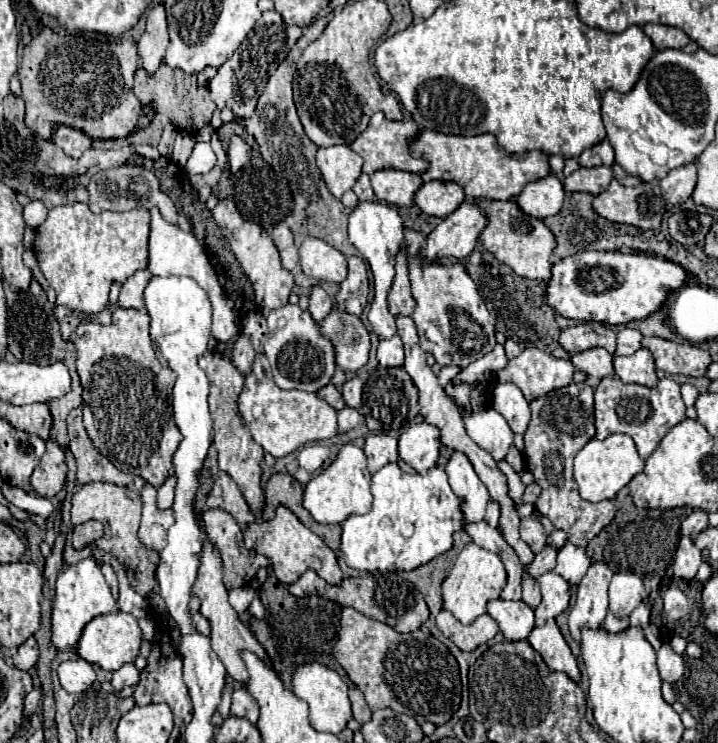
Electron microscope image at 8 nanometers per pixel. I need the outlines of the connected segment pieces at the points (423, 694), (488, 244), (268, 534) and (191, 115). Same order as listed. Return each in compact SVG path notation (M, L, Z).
M342 609L334 657L350 681L364 693L372 711L390 707L396 713L414 717L420 725L426 721L444 725L460 707L458 661L442 641L420 629L398 633L390 625L374 621L356 609Z
M482 201L478 203L480 211L486 215L488 225L480 231L480 243L488 249L498 261L510 265L516 275L526 279L548 281L550 279L550 255L554 251L554 235L544 225L542 219L534 219L526 215L516 201Z
M278 507L276 517L272 521L254 521L244 531L244 543L248 549L270 559L278 581L284 585L296 583L300 579L300 575L308 569L316 571L330 585L340 585L344 581L344 573L338 567L336 553L316 533L312 533L308 527L304 527L298 521L298 517L286 507Z
M162 63L162 67L154 75L146 75L146 71L138 69L136 77L134 77L132 91L134 91L134 95L138 97L138 101L142 105L150 105L154 109L154 119L150 121L150 125L146 129L130 133L126 139L94 141L92 147L96 147L96 149L116 149L116 147L122 147L122 145L140 145L140 143L158 145L162 129L164 129L166 123L172 123L180 131L188 131L190 135L196 135L198 129L202 129L204 125L210 123L212 113L216 111L216 105L210 99L208 89L198 89L196 75L192 75L192 77L190 75L182 75L182 71L174 71L174 69L166 67L164 63Z

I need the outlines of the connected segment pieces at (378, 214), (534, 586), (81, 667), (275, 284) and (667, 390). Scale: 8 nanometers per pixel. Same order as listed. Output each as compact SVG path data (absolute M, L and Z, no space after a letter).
M360 201L348 215L348 237L350 243L360 251L360 255L370 263L374 275L374 301L368 313L368 321L380 339L390 339L392 335L396 335L396 321L386 307L386 295L394 279L394 255L398 253L398 247L402 245L402 237L404 237L402 219L398 211L390 205L378 201Z
M522 573L522 601L528 603L534 609L540 605L540 587L538 587L538 581L534 577L530 577L528 573Z
M70 659L60 663L58 679L68 693L82 693L96 681L96 673L88 661Z
M224 199L216 205L216 209L212 211L212 217L216 221L216 225L230 233L230 247L232 247L232 253L236 257L236 261L240 263L240 267L244 269L244 273L248 275L252 287L254 287L254 299L256 299L256 305L260 307L260 313L266 317L270 311L274 309L280 309L288 303L288 297L290 297L290 291L294 287L294 277L292 273L284 271L282 269L282 263L280 263L280 257L278 257L278 249L276 245L272 243L272 239L268 237L268 233L258 225L258 223L252 223L252 221L246 221L232 199Z
M606 377L600 381L596 389L594 417L596 417L596 437L600 441L612 433L630 435L638 447L640 457L648 459L650 453L662 441L662 437L674 425L686 419L686 405L680 397L680 385L670 377L660 379L658 385L652 389L644 385L626 385L618 377Z

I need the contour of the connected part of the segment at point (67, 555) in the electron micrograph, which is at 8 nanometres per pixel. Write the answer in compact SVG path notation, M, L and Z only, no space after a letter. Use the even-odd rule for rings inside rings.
M66 545L66 547L64 547L64 563L66 563L66 565L74 565L74 563L78 563L78 561L86 559L86 557L92 557L92 549L76 551L76 549L74 549L74 547L70 547L70 545Z

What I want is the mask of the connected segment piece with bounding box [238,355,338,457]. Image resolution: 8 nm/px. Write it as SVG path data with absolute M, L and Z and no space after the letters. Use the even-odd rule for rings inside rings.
M256 355L252 373L246 377L238 405L252 439L274 457L286 457L308 441L330 439L338 433L336 411L326 401L318 399L316 393L280 389L270 375L270 365L266 363L264 355Z

